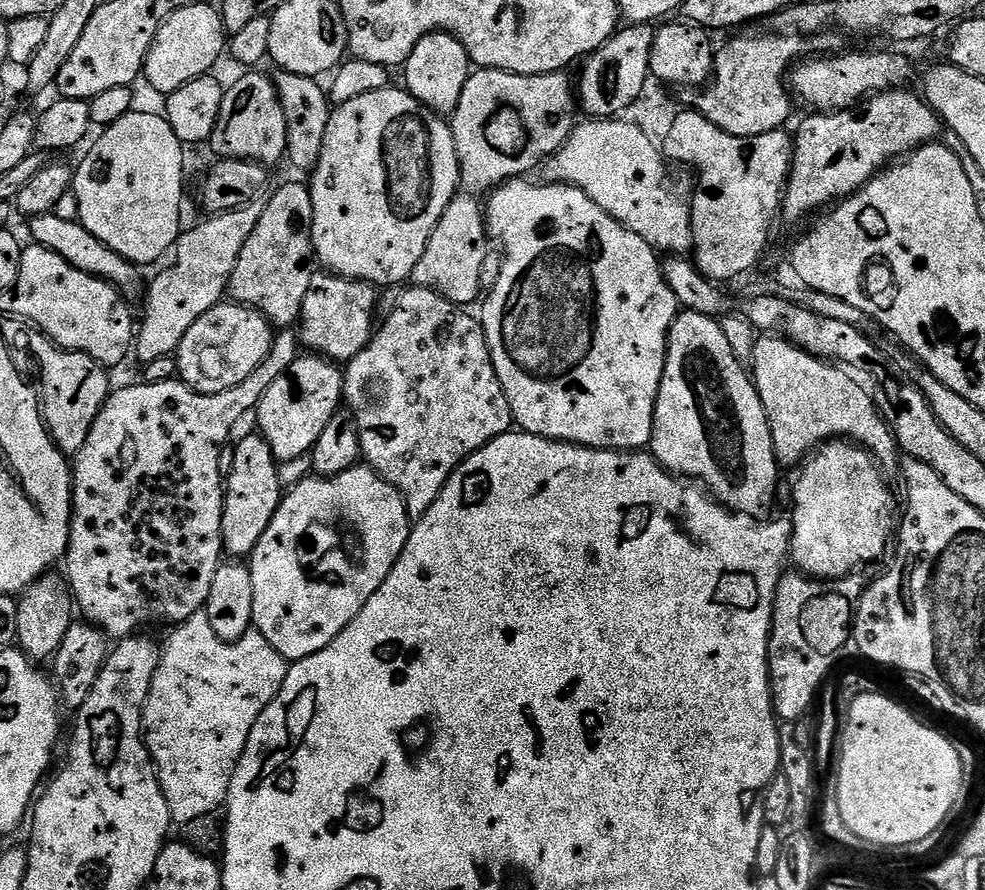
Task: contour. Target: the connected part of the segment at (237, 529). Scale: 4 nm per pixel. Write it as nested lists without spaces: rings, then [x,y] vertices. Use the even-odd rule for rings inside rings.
[[[253,434],[238,440],[235,441],[236,449],[232,452],[232,469],[229,472],[227,469],[226,472],[222,538],[224,551],[229,557],[248,558],[258,546],[258,538],[266,534],[266,526],[270,526],[270,518],[274,518],[278,510],[282,489],[279,484],[277,458],[264,437]]]

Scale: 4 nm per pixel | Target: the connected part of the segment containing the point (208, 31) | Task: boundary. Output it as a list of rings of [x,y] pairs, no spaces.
[[[197,2],[194,6],[178,9],[166,18],[150,46],[142,76],[145,81],[148,79],[154,91],[167,94],[186,86],[186,82],[194,78],[209,75],[223,52],[225,55],[226,33],[219,7],[211,8],[204,2]]]

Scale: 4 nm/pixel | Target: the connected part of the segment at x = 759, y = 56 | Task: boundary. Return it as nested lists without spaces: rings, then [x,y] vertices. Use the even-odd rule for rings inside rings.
[[[752,36],[749,40],[736,40],[714,56],[714,79],[710,86],[699,93],[694,104],[695,111],[705,116],[714,126],[718,126],[726,134],[734,134],[742,138],[754,138],[758,134],[779,132],[784,123],[792,116],[794,101],[786,87],[786,77],[790,69],[805,55],[809,41],[803,36]]]

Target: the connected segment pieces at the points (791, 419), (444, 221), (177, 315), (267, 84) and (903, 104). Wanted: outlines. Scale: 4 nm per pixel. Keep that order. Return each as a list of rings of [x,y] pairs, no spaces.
[[[764,334],[753,346],[753,354],[750,361],[750,375],[752,383],[755,384],[758,394],[762,398],[762,406],[766,410],[766,418],[770,426],[770,434],[774,442],[774,454],[777,465],[781,469],[795,469],[809,454],[816,451],[821,444],[827,444],[829,440],[847,438],[851,443],[859,444],[866,452],[871,452],[877,461],[885,465],[899,465],[902,453],[894,434],[889,430],[888,424],[880,412],[874,406],[870,394],[849,372],[843,368],[827,361],[811,356],[802,351],[799,346],[785,340],[782,336],[775,334]]]
[[[481,68],[469,75],[462,90],[462,98],[458,98],[458,106],[450,116],[454,146],[460,163],[459,191],[450,202],[450,206],[446,206],[438,226],[434,226],[430,242],[426,242],[426,250],[422,258],[418,258],[418,266],[414,266],[410,280],[415,287],[431,288],[452,304],[461,306],[472,306],[468,304],[475,302],[476,295],[481,295],[480,271],[489,259],[490,237],[482,200],[476,196],[483,197],[491,193],[505,180],[523,177],[540,163],[541,167],[564,145],[566,138],[578,123],[578,100],[574,95],[574,84],[564,76],[566,75],[563,71],[541,76],[519,76],[513,72],[493,68]]]
[[[257,198],[241,208],[209,215],[204,218],[208,220],[194,225],[189,232],[188,229],[181,231],[174,249],[176,261],[165,272],[158,273],[148,288],[148,309],[134,336],[141,365],[154,362],[154,358],[172,356],[182,338],[186,338],[186,330],[190,330],[206,310],[225,299],[238,254],[242,254],[246,238],[254,234],[254,226],[258,226],[258,218],[262,218],[262,210],[266,210],[267,205],[267,199]]]
[[[260,70],[245,72],[248,73],[241,80],[227,85],[210,148],[217,152],[217,157],[226,160],[255,160],[257,164],[273,166],[272,164],[285,159],[288,150],[286,114],[282,114],[282,106],[276,97],[273,77],[263,76]]]
[[[907,87],[890,88],[887,92],[877,92],[865,99],[863,102],[856,105],[855,108],[845,108],[842,112],[826,112],[823,114],[812,114],[800,124],[800,129],[794,132],[794,143],[792,145],[792,167],[788,170],[788,181],[784,185],[784,195],[782,197],[782,216],[788,220],[804,220],[811,212],[819,213],[821,210],[827,209],[829,206],[835,205],[837,202],[846,200],[848,197],[859,192],[860,189],[865,188],[870,181],[879,172],[884,171],[893,162],[899,161],[901,158],[909,155],[913,150],[924,147],[925,144],[931,144],[937,139],[936,136],[942,132],[942,121],[933,108],[926,103],[923,95],[917,94],[916,96]]]

